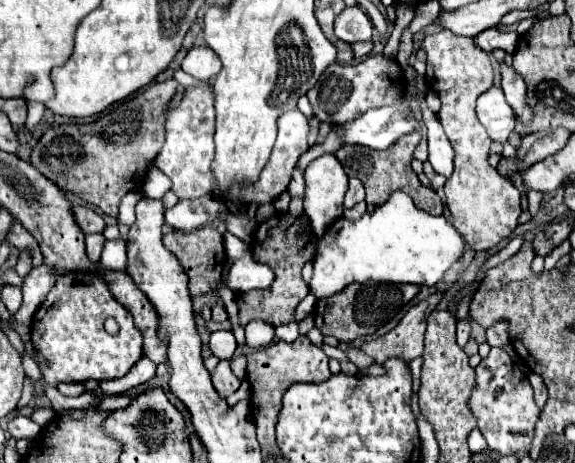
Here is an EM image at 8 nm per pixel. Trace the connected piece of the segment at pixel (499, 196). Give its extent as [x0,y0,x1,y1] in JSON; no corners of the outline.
[421,30,521,250]

